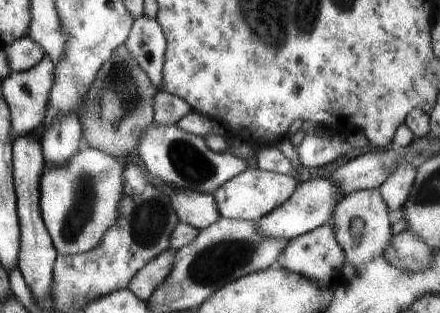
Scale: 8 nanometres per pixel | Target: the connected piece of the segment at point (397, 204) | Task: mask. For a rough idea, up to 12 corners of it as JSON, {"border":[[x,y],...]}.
{"border":[[401,163],[378,187],[389,211],[403,209],[415,167]]}

